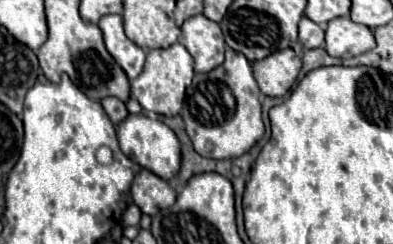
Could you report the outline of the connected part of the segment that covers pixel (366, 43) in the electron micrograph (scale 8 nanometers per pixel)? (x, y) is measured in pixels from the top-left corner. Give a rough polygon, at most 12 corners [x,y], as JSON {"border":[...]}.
{"border":[[350,17],[326,27],[332,57],[362,55],[376,47],[374,33]]}

